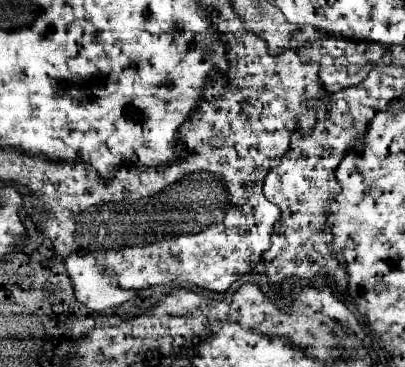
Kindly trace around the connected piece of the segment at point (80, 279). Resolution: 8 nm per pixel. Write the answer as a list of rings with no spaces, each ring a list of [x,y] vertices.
[[[71,254],[63,260],[63,264],[67,276],[71,278],[77,300],[89,306],[91,310],[105,312],[135,296],[135,290],[119,288],[115,280],[95,264],[93,256]]]

